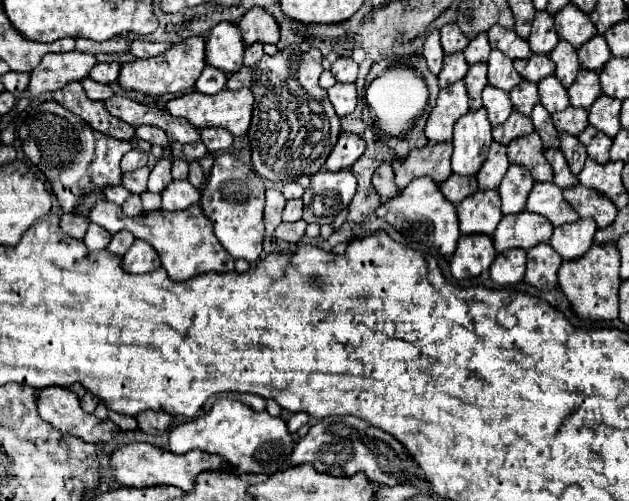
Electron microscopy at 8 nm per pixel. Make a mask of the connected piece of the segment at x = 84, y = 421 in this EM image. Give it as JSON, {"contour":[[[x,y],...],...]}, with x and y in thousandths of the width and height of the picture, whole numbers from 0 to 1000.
{"contour":[[[70,774],[57,790],[60,826],[67,838],[92,854],[95,862],[118,866],[134,882],[156,886],[172,882],[188,866],[178,838],[159,842],[149,826],[137,826],[127,814],[124,790],[108,774]]]}

